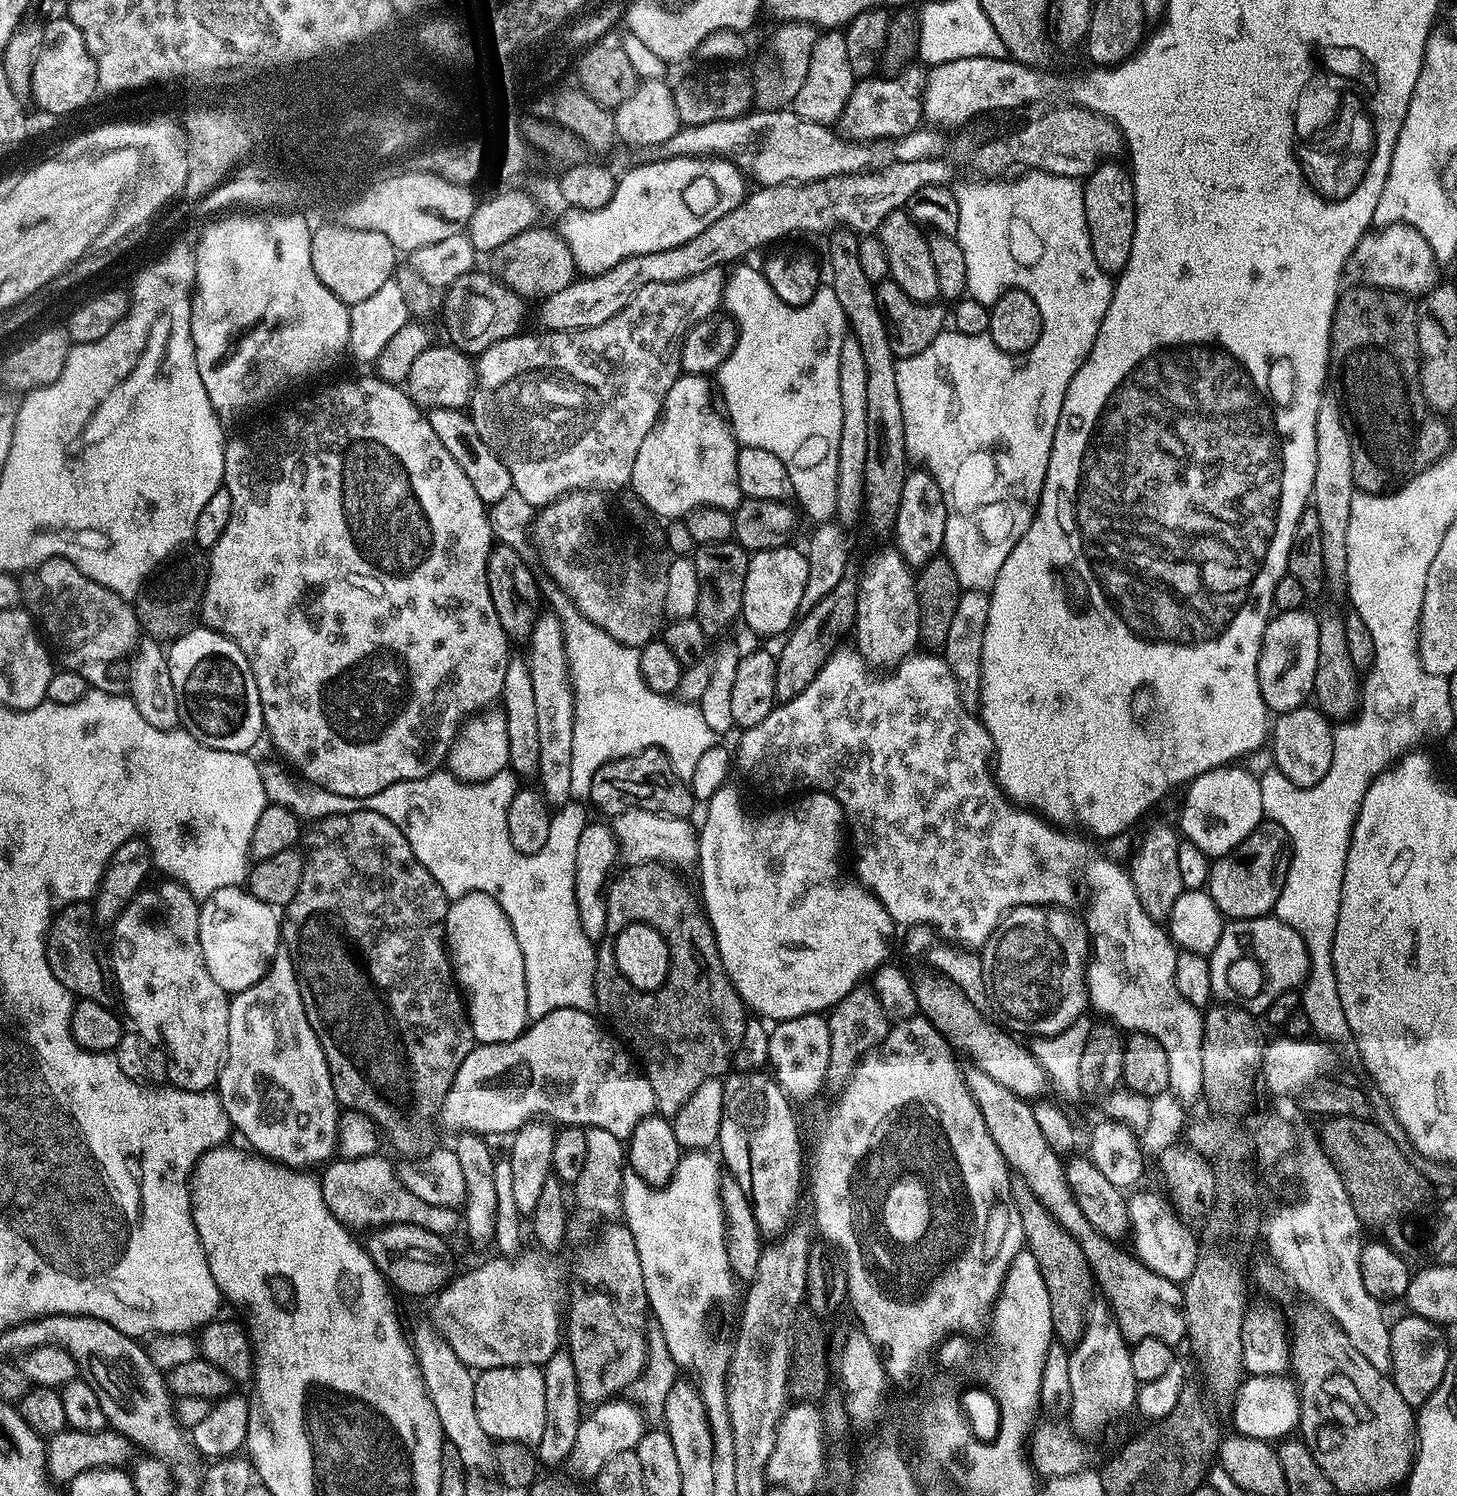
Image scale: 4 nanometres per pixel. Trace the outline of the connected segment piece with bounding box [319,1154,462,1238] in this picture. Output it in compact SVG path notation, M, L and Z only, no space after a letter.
M380 1155L359 1156L353 1160L336 1158L323 1169L324 1176L321 1175L319 1181L328 1212L349 1230L375 1230L387 1228L390 1224L409 1224L422 1226L422 1230L430 1230L445 1238L451 1237L451 1232L461 1227L461 1213L455 1208L430 1206L430 1202L422 1202L422 1198L410 1194L394 1164L392 1168L391 1162Z

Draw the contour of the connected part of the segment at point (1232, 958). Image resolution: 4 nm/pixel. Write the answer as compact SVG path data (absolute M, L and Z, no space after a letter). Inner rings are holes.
M1274 914L1225 923L1208 964L1213 997L1253 1014L1265 1012L1282 994L1297 991L1309 969L1306 942Z

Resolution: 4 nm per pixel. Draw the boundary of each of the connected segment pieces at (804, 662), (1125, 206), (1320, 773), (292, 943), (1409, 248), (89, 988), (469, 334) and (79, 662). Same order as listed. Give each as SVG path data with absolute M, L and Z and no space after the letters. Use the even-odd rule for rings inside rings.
M845 578L822 598L822 602L815 604L813 608L807 609L797 619L794 627L787 633L786 641L781 646L776 656L776 685L774 694L780 704L790 702L814 682L814 678L822 670L822 666L832 657L840 640L844 635L853 631L856 622L856 585L857 581ZM840 640L840 641L839 641Z
M1120 162L1099 164L1083 181L1086 226L1090 234L1090 246L1094 250L1094 262L1109 274L1119 274L1130 262L1130 246L1134 246L1136 225L1136 199L1129 169Z
M1315 706L1295 708L1289 712L1281 712L1270 724L1270 748L1272 744L1271 763L1294 786L1309 788L1322 778L1326 778L1326 770L1330 770L1330 762L1334 758L1334 744L1332 742L1333 725L1329 717L1325 716Z
M351 812L350 814L338 814L326 816L315 825L316 833L312 841L306 847L306 861L302 886L298 888L298 894L283 909L284 915L284 940L280 940L280 920L277 909L271 904L254 898L252 893L239 888L223 888L212 896L207 897L200 904L200 945L202 954L206 958L206 970L210 970L210 978L222 986L222 990L229 994L235 994L254 986L268 972L272 959L276 957L276 951L282 947L287 948L296 967L298 986L302 994L302 1006L306 1010L306 1018L310 1018L310 1026L318 1038L318 1042L324 1051L324 1057L330 1070L330 1078L334 1086L336 1102L341 1109L353 1112L362 1112L372 1120L373 1124L388 1139L388 1144L409 1161L415 1162L423 1157L431 1155L436 1144L436 1119L441 1119L446 1108L448 1093L451 1090L458 1070L462 1062L466 1062L466 1054L470 1054L476 1047L474 1030L468 1021L466 1001L457 985L456 977L452 975L452 962L448 958L448 950L444 942L444 919L448 913L450 897L434 882L430 870L414 858L414 850L410 850L410 842L390 822L390 818L382 818L382 814L373 812Z
M1388 226L1376 231L1364 235L1352 252L1351 263L1354 268L1356 264L1365 285L1405 294L1423 294L1433 287L1438 261L1416 228Z
M87 903L69 905L53 919L48 939L47 960L58 982L83 1000L111 1005L116 998L114 973L107 947L100 942L91 907Z
M480 271L467 272L455 280L442 300L442 314L448 318L447 339L461 352L469 354L485 352L506 338L521 335L523 328L520 327L524 324L525 297L503 284L491 271Z
M49 560L40 566L38 577L44 587L42 628L44 632L48 631L46 640L54 649L55 659L60 664L64 663L61 665L67 671L77 672L88 680L93 689L109 694L119 693L121 688L115 680L116 667L137 651L136 643L142 637L137 609L99 579L68 560Z

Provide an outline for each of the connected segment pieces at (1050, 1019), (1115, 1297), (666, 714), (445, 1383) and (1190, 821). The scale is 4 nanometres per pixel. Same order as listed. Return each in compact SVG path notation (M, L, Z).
M1052 906L1013 908L978 952L984 990L990 1004L992 1000L993 1006L1000 1011L1003 1027L1013 1033L1029 1032L1032 1038L1047 1038L1057 1036L1081 1019L1086 1012L1086 957L1089 952L1090 940L1085 925L1083 928L1076 924L1068 910L1057 910Z
M969 1066L967 1069L965 1067L962 1073L978 1110L982 1110L982 1119L986 1122L986 1130L990 1130L990 1138L994 1138L998 1150L1002 1150L1004 1161L1008 1163L1009 1169L1024 1179L1030 1186L1030 1190L1034 1190L1035 1197L1058 1218L1058 1222L1062 1222L1062 1226L1075 1238L1078 1246L1082 1246L1082 1254L1086 1254L1086 1262L1092 1267L1095 1283L1099 1287L1101 1284L1104 1290L1103 1297L1108 1301L1112 1314L1118 1322L1120 1333L1124 1335L1129 1345L1138 1343L1142 1338L1158 1338L1158 1342L1166 1342L1173 1346L1179 1346L1180 1343L1183 1345L1188 1334L1188 1327L1184 1317L1184 1294L1181 1285L1175 1280L1162 1278L1162 1274L1154 1274L1154 1270L1150 1270L1145 1264L1140 1263L1135 1255L1128 1253L1127 1256L1122 1249L1116 1248L1120 1246L1117 1246L1098 1230L1094 1230L1094 1226L1090 1226L1090 1222L1086 1222L1086 1216L1082 1214L1082 1210L1078 1210L1078 1204L1074 1202L1074 1196L1070 1194L1061 1153L1056 1152L1050 1146L1050 1142L1046 1142L1046 1137L1042 1134L1038 1121L1034 1119L1032 1104L1025 1097L1006 1090L1006 1086L994 1082L994 1078L990 1078L990 1074L986 1074L981 1068Z
M551 582L545 584L543 595L548 595L551 613L561 622L572 681L574 742L571 799L587 801L590 782L602 766L611 760L645 752L647 748L656 748L664 753L679 780L691 781L702 754L706 754L706 750L718 740L717 733L706 726L699 703L688 703L681 698L663 696L650 690L642 678L639 651L610 638L606 630L594 626L594 622L590 622L590 618L578 610L578 606L562 589Z
M431 1323L420 1324L410 1332L410 1343L412 1351L416 1353L428 1397L438 1414L445 1441L458 1450L465 1469L484 1470L484 1467L489 1467L492 1464L494 1441L486 1434L486 1430L482 1430L478 1422L478 1410L474 1410L476 1376L473 1369L460 1361L458 1354L450 1350L450 1346Z
M1244 766L1215 768L1196 776L1187 785L1184 805L1180 808L1179 831L1198 850L1210 858L1225 856L1238 842L1246 839L1265 819L1262 810L1262 790L1257 773L1247 772Z

